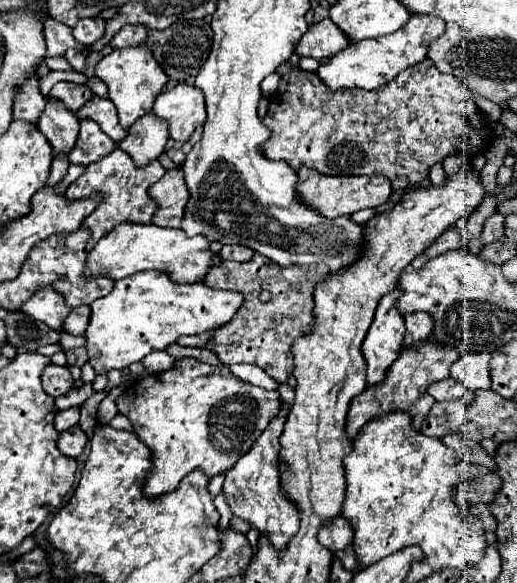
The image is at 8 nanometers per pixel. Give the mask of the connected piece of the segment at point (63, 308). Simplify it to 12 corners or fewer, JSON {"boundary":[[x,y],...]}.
{"boundary":[[40,288],[20,312],[56,332],[70,314],[60,292]]}

